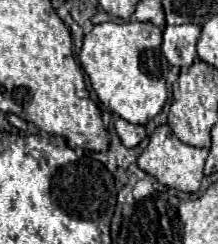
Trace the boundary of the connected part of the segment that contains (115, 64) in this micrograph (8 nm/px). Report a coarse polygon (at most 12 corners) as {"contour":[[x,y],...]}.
{"contour":[[100,23],[80,65],[112,113],[144,125],[168,97],[152,23]]}

